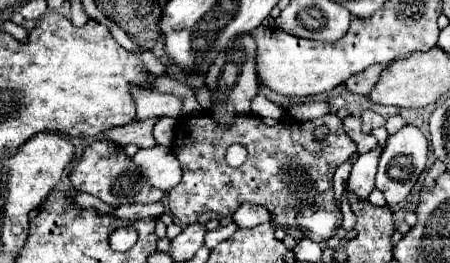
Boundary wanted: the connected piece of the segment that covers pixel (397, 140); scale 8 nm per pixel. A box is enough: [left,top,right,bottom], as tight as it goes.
[376,125,428,207]

